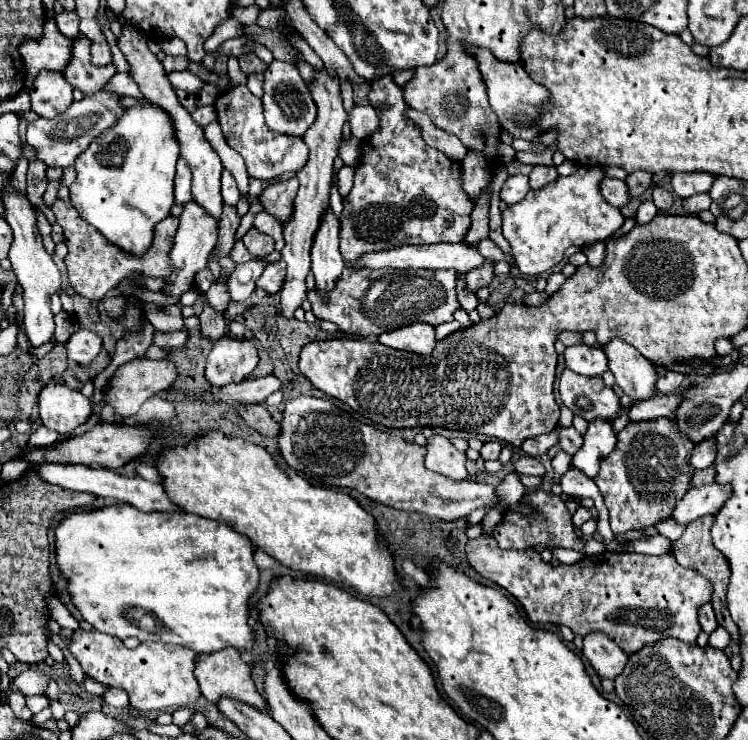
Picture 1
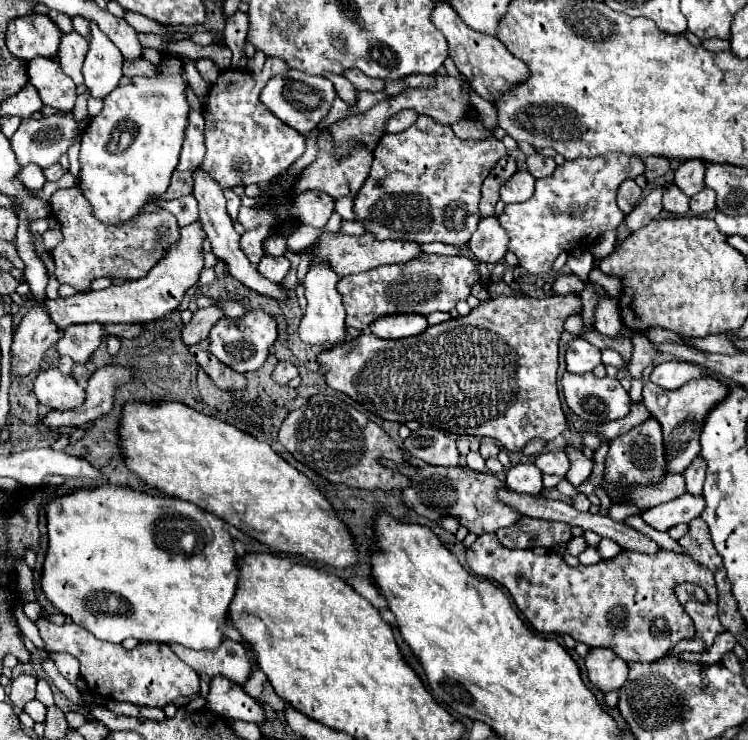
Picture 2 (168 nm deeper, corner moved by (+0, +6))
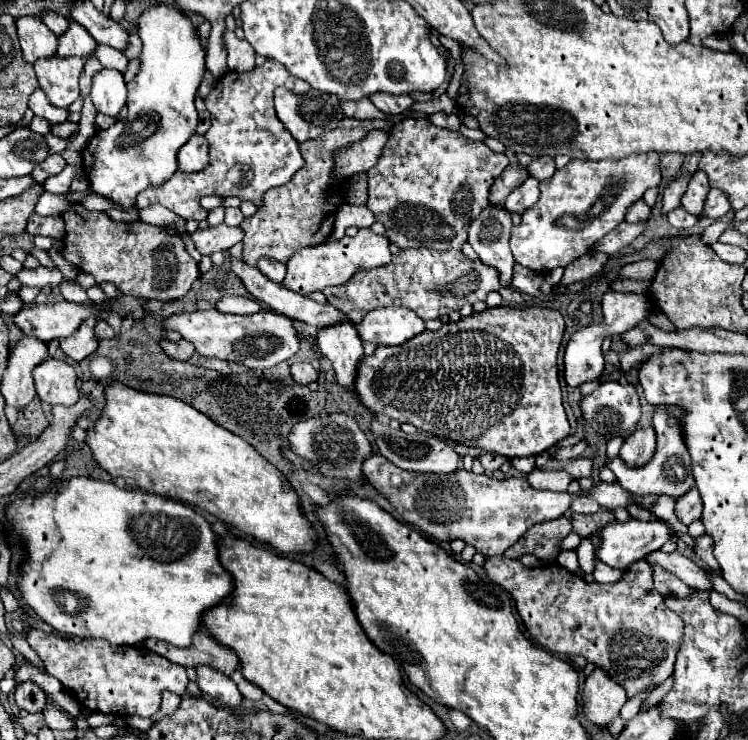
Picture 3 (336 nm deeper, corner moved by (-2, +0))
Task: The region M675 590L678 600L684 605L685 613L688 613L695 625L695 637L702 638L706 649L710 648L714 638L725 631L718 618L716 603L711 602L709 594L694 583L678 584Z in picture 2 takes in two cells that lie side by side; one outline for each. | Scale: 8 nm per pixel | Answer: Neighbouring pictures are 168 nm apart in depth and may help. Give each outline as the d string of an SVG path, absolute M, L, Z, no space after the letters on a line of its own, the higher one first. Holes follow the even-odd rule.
M682 583L676 586L676 595L678 600L680 600L683 605L689 603L690 601L699 601L703 604L711 604L709 600L709 594L705 593L699 585L694 585L694 583Z
M690 601L684 605L684 608L685 613L688 613L688 616L692 618L693 625L695 625L695 637L702 638L706 649L710 648L714 638L725 631L718 618L716 603L703 604L699 601Z

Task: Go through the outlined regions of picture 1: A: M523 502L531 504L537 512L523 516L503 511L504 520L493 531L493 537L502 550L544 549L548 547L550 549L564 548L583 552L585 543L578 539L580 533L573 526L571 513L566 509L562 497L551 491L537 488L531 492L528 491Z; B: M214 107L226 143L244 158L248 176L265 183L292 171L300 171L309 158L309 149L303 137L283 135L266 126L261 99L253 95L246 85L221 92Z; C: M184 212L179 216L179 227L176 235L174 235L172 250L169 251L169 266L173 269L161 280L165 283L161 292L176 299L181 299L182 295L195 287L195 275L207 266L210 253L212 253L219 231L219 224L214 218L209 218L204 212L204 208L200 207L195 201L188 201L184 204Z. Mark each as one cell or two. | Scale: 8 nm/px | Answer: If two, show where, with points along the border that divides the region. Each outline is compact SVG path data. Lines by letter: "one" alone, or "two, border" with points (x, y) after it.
A: one
B: one
C: one

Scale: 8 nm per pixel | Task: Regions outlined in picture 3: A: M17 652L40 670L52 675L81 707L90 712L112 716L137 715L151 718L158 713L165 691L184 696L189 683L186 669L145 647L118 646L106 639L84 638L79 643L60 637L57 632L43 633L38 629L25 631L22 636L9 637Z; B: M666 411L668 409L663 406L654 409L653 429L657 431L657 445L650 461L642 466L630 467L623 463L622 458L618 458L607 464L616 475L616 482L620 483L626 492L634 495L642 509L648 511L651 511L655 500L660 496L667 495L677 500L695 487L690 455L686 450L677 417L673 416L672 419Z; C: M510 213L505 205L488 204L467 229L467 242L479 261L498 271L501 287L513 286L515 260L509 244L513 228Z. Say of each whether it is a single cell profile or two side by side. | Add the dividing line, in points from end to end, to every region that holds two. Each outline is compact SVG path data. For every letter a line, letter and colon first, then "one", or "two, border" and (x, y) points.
A: two, border (24, 635), (25, 640), (41, 662), (43, 669)
B: one
C: one

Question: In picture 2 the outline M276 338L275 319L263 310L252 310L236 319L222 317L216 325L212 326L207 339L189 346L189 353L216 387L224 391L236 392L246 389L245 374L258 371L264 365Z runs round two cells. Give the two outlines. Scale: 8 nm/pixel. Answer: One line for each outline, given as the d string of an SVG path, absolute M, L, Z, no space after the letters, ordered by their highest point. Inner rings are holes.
M263 310L247 311L236 319L222 317L216 325L212 326L208 338L210 353L216 359L231 367L236 373L248 374L258 371L266 362L277 338L277 324L275 319Z
M209 338L203 339L195 345L189 346L189 353L192 354L197 365L208 375L216 387L224 390L236 392L236 390L244 390L247 387L247 379L245 374L236 373L216 359L209 350Z

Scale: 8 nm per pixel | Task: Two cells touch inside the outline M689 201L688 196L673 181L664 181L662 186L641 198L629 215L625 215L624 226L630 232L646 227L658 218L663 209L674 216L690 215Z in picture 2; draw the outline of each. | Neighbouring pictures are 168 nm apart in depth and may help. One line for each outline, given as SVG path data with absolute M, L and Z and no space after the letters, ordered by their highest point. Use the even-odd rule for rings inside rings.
M664 181L663 185L654 188L646 197L641 198L629 215L625 215L624 226L630 232L634 232L642 227L646 227L653 219L657 219L662 213L662 196L664 186L670 186L671 181Z
M673 181L670 186L664 186L662 205L665 211L680 217L690 215L689 201L688 196L684 195L684 192Z

